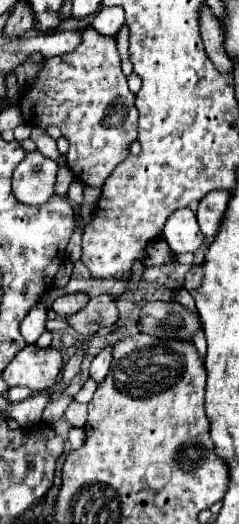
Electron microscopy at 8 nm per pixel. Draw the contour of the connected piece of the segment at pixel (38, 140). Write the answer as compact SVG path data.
M33 127L33 129L31 129L31 139L35 141L37 149L39 149L45 157L55 159L55 161L59 159L57 143L55 143L55 139L51 139L51 137L47 135L47 131L43 131L43 129L39 129L39 127Z

